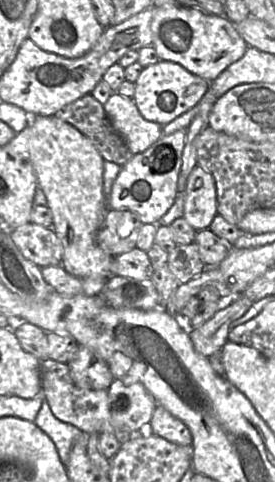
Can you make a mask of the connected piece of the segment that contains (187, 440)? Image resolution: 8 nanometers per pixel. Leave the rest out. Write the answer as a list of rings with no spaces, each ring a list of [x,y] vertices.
[[[157,404],[153,412],[147,432],[174,444],[192,447],[192,434],[189,428],[160,404]]]

